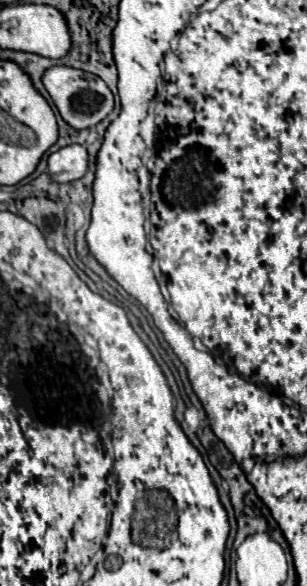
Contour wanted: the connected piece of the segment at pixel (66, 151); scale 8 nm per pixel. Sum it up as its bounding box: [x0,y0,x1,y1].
[48,145,88,183]

